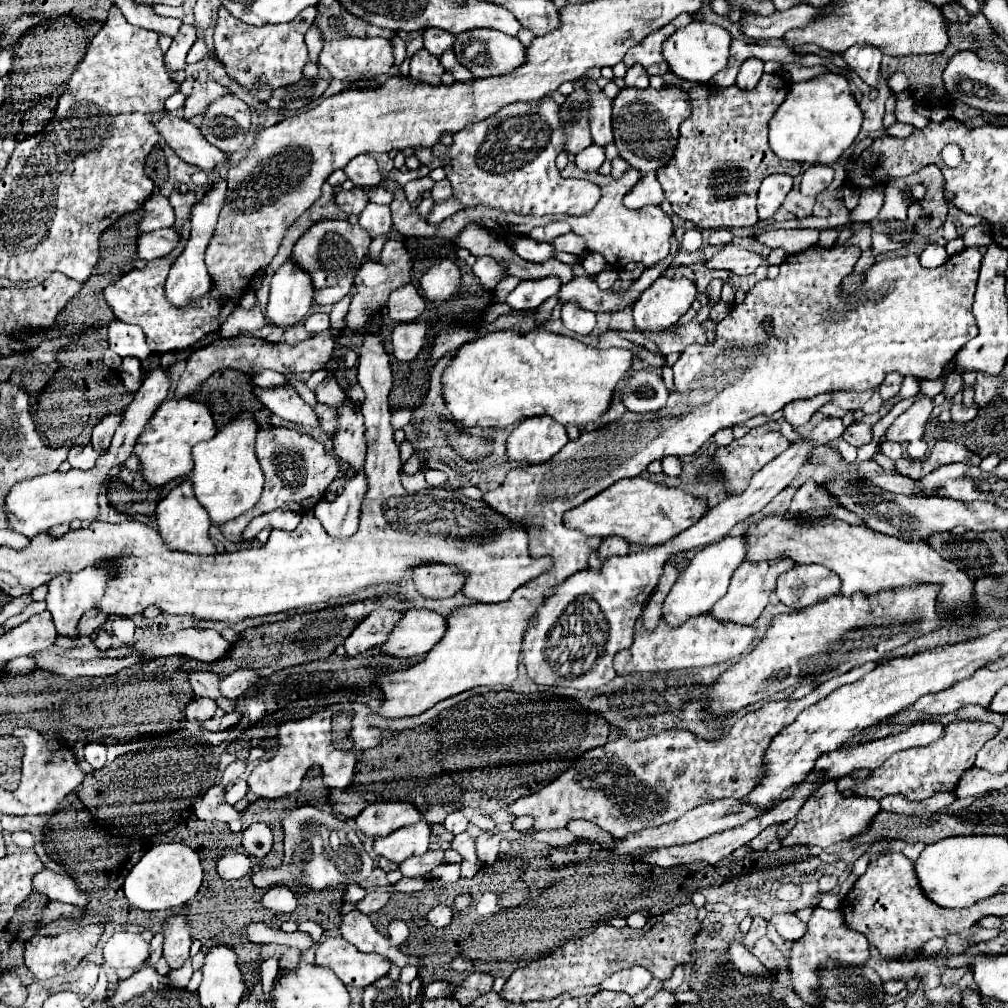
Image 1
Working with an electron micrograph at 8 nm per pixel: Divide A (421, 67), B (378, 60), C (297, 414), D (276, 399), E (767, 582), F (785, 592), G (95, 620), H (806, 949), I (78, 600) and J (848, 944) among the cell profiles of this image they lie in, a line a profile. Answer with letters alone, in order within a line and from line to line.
A
B
C D
E
F
G
H J
I

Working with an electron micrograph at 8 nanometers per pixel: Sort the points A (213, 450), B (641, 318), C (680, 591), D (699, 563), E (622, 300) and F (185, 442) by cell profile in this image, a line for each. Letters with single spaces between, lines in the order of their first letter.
A
B
C D
E
F

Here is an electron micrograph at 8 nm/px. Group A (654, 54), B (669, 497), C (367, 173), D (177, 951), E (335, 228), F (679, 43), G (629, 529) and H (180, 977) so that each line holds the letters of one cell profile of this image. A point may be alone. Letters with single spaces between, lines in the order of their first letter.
A
B G
C
D
E
F
H

